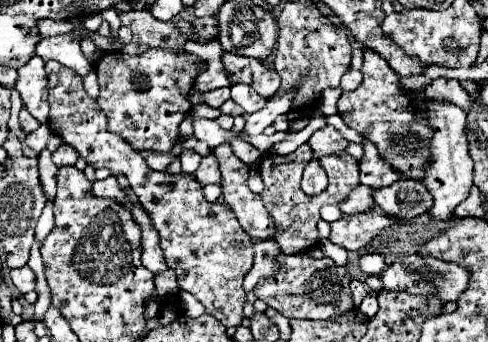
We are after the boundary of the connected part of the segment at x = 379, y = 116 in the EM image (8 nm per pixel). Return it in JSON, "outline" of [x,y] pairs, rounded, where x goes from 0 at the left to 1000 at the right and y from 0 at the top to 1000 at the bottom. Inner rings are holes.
{"outline":[[[762,143],[746,149],[742,219],[742,249],[725,266],[701,272],[701,284],[693,289],[693,336],[717,377],[730,377],[754,412],[762,412],[775,430],[779,453],[828,518],[861,529],[877,477],[885,377],[873,360],[848,354],[848,301],[840,278],[816,260],[811,213],[799,202],[787,167],[779,167]]]}

